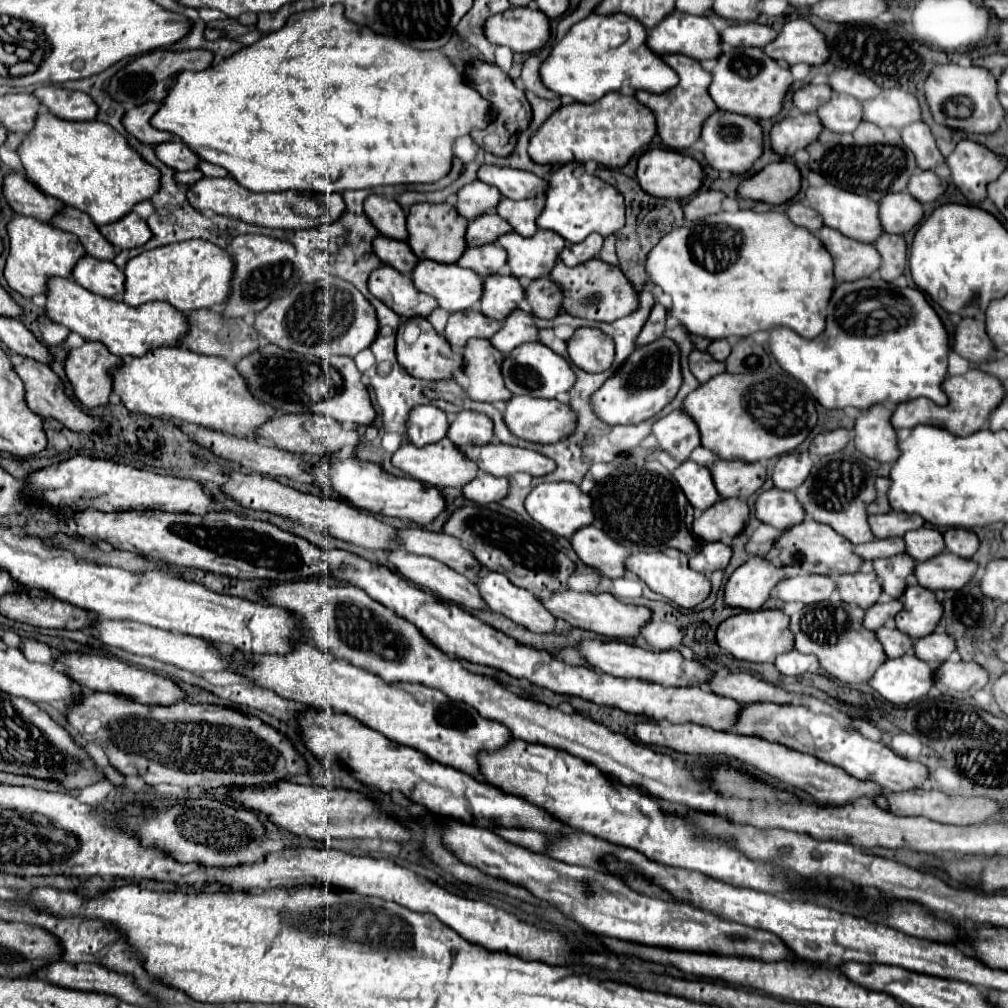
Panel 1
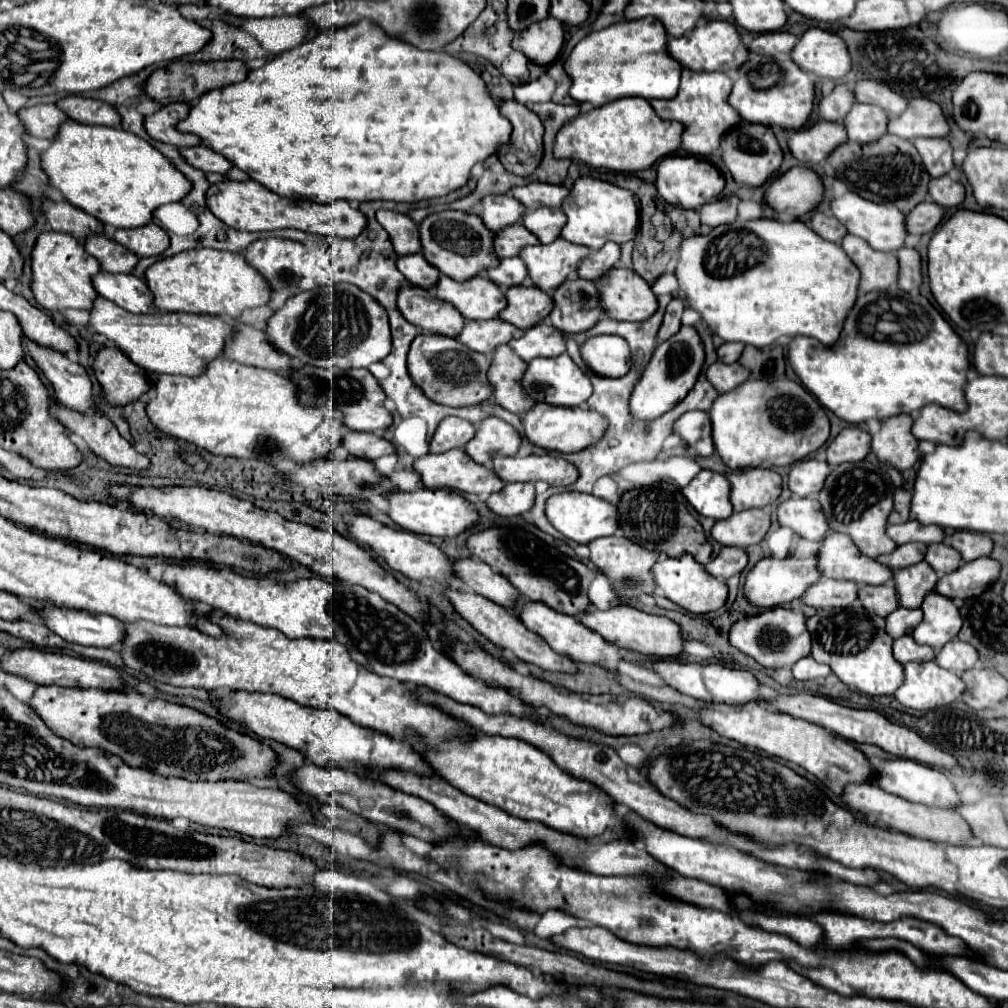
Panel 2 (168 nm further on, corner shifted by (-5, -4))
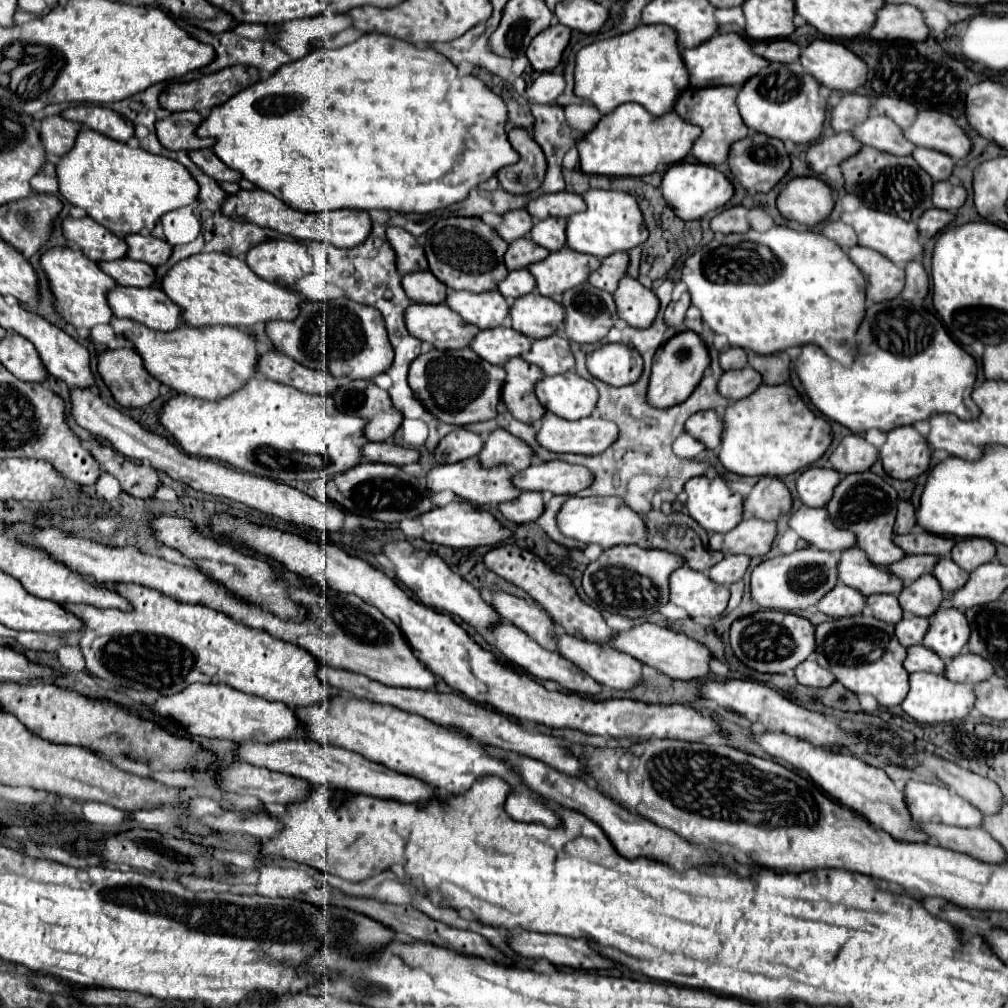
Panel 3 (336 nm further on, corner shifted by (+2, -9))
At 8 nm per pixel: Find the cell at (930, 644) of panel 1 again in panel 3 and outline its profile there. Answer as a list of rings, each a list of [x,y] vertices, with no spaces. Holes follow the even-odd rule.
[[[962,651],[960,655],[952,657],[944,671],[944,675],[956,683],[978,683],[988,679],[992,673],[992,665],[984,657],[970,651]]]

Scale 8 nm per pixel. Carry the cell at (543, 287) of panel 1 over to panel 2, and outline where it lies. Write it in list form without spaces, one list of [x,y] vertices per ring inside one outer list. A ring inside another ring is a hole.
[[[573,276],[569,278],[567,282],[563,282],[563,286],[559,286],[553,294],[553,312],[551,312],[551,322],[557,330],[561,330],[563,334],[579,334],[579,332],[585,332],[589,328],[593,328],[603,316],[605,316],[605,310],[601,308],[601,300],[599,300],[599,290],[597,290],[597,284],[591,282],[591,280],[585,280],[585,278],[579,278],[579,276]]]

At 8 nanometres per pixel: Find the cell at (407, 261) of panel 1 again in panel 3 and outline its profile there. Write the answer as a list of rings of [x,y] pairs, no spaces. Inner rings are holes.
[[[414,271],[402,277],[402,287],[406,295],[418,303],[444,303],[446,287],[430,271]]]

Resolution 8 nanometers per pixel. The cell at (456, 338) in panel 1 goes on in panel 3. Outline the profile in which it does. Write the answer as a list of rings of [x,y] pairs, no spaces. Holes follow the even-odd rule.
[[[494,327],[494,329],[484,329],[480,331],[472,343],[470,349],[476,351],[476,355],[480,355],[482,359],[486,359],[492,365],[502,365],[506,363],[510,357],[518,357],[522,353],[526,353],[532,345],[532,339],[516,333],[510,327]]]

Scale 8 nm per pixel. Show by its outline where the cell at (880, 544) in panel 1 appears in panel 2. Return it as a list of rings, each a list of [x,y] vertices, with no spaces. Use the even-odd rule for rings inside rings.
[[[913,542],[913,544],[903,544],[897,546],[891,554],[883,554],[877,558],[877,562],[889,566],[891,570],[901,570],[907,566],[913,566],[917,562],[921,562],[927,554],[927,546],[921,542]]]

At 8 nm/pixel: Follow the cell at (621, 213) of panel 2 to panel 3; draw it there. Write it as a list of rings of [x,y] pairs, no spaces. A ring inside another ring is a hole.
[[[590,189],[582,195],[582,199],[586,203],[586,211],[578,211],[570,215],[566,225],[566,245],[570,249],[594,257],[608,257],[610,253],[628,251],[636,245],[642,245],[648,239],[642,213],[632,195],[622,191]]]

